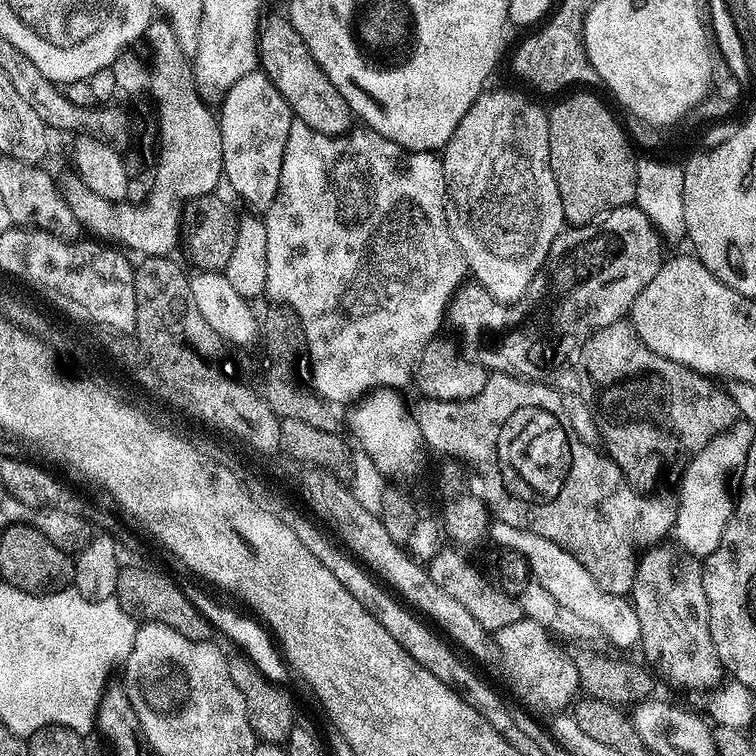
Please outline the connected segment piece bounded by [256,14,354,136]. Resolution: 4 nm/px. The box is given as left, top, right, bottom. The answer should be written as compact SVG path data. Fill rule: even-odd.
M265 15L258 24L256 37L256 54L258 68L268 76L270 83L276 87L281 100L289 104L293 117L306 126L310 126L318 134L327 136L343 136L353 127L354 113L352 107L344 101L342 94L326 78L322 66L310 54L306 42L302 42L302 34L294 30L287 15Z

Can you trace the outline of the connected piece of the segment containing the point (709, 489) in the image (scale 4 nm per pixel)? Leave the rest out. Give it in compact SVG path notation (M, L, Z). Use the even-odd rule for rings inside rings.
M738 422L731 430L716 436L711 443L688 462L680 480L680 496L676 505L675 543L691 556L703 558L718 550L722 534L732 517L734 492L728 489L728 478L748 461L750 442L754 438L753 425Z

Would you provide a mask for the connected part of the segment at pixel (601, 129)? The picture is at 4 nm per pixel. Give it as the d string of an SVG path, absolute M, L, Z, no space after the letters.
M576 90L571 94L573 96L565 95L563 98L565 100L560 100L557 102L553 108L549 107L547 109L548 113L548 133L550 134L550 170L554 174L554 182L558 182L558 194L562 198L562 210L564 211L564 219L569 225L579 226L579 225L591 225L593 223L595 216L597 218L603 217L609 212L613 212L616 208L621 208L627 204L633 203L636 198L636 161L637 157L632 156L632 150L634 150L633 145L630 143L630 137L626 131L625 125L620 124L616 121L616 116L599 100L596 96L591 96L591 91L588 90Z

